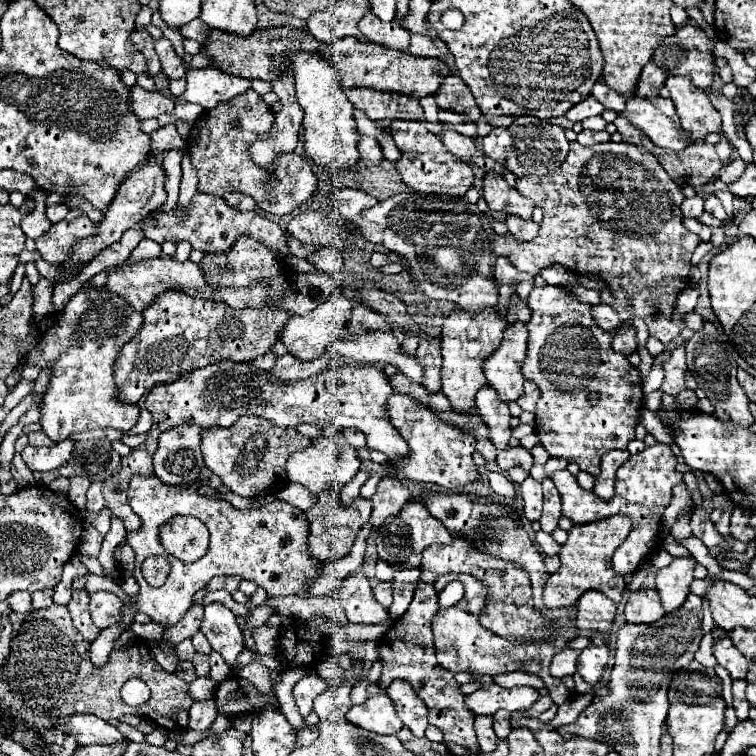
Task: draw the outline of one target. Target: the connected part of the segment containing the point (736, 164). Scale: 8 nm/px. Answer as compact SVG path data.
M734 158L734 160L730 160L730 162L722 168L720 180L726 182L726 184L732 184L744 170L746 170L746 164L744 164L740 158Z

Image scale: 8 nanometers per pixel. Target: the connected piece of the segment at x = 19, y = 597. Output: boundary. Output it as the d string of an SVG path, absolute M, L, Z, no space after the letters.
M14 592L10 594L8 598L10 606L14 612L20 612L20 614L28 614L32 610L32 598L28 592Z

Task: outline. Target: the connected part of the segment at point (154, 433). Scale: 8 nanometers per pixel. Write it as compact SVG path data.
M218 362L212 368L202 368L186 374L178 382L156 386L148 392L144 406L152 414L152 430L148 432L148 438L144 444L132 449L128 456L122 456L122 470L118 474L112 474L104 482L104 498L106 506L118 514L118 518L124 522L124 528L128 532L134 532L142 526L136 512L126 502L126 490L128 480L134 474L152 474L152 454L157 449L158 436L164 430L170 430L184 422L200 424L202 428L212 426L232 426L242 414L254 414L262 416L266 420L274 420L278 426L294 428L302 422L328 428L328 426L342 426L342 428L356 428L366 436L366 446L370 450L384 452L390 462L396 466L400 464L406 454L410 454L408 444L398 434L398 430L392 426L390 416L386 414L386 400L392 394L392 386L386 382L386 374L374 366L370 366L368 376L358 374L358 384L352 386L352 374L344 372L352 368L332 368L328 372L314 374L300 382L282 382L274 380L270 372L262 372L246 362L234 364L234 362Z

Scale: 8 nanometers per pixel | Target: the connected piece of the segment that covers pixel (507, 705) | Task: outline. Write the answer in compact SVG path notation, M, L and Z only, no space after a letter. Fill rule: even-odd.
M482 684L480 690L466 696L466 708L474 716L494 716L500 708L508 712L530 710L538 698L538 690L530 686L502 688L498 684Z

